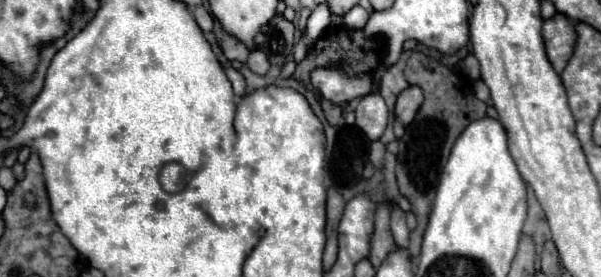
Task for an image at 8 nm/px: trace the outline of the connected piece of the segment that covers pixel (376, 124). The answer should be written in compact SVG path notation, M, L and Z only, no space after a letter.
M369 93L361 97L357 109L357 127L365 131L365 135L375 141L383 135L385 125L387 125L387 105L379 93Z

